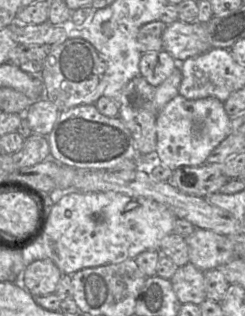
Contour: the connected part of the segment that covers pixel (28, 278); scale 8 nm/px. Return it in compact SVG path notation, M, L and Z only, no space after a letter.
M51 259L34 260L22 272L21 285L33 296L55 293L62 271Z

